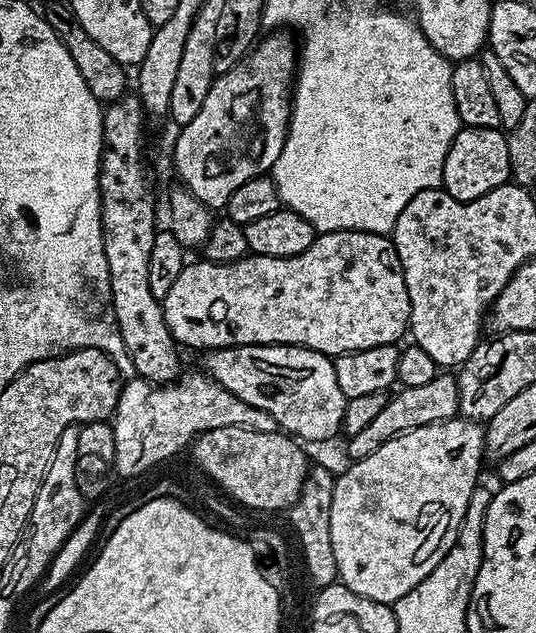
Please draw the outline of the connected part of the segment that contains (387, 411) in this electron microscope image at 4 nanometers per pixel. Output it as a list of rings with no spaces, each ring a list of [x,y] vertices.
[[[440,371],[429,383],[424,383],[420,387],[402,387],[399,390],[395,397],[387,396],[383,409],[359,433],[352,435],[345,442],[346,453],[350,456],[351,462],[372,455],[376,447],[388,443],[388,439],[396,435],[407,433],[416,427],[428,427],[428,423],[451,421],[453,417],[459,416],[458,378],[453,372]]]

